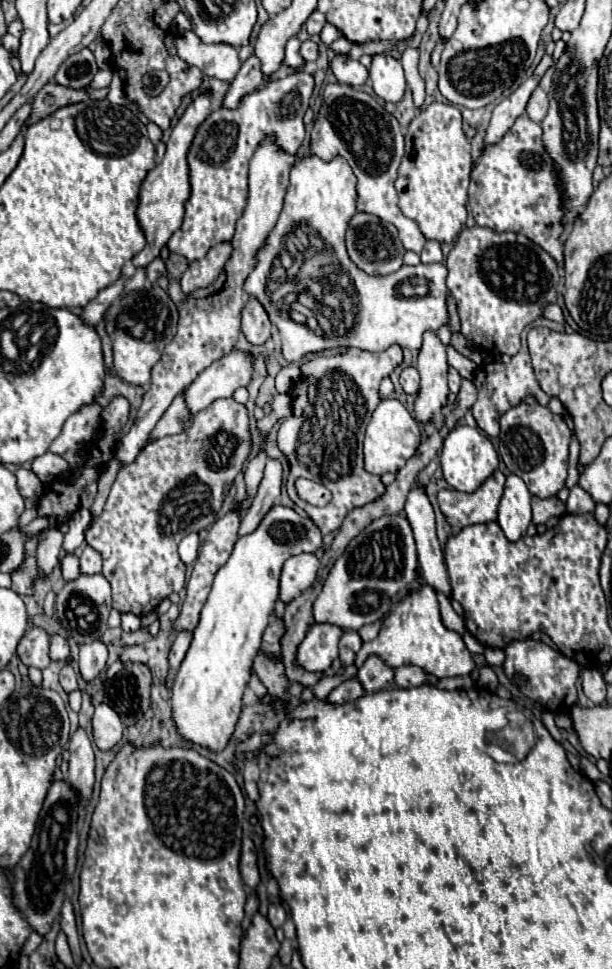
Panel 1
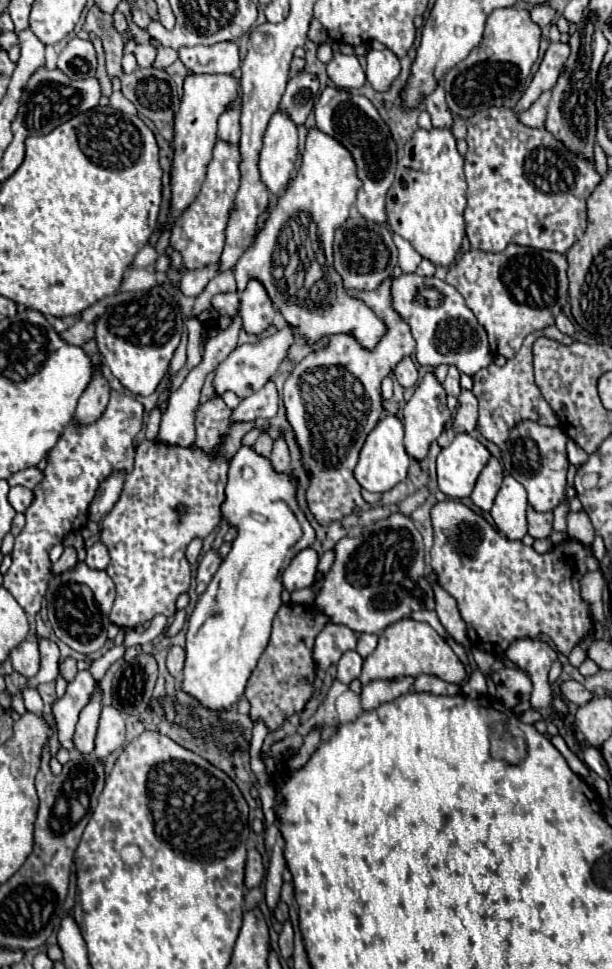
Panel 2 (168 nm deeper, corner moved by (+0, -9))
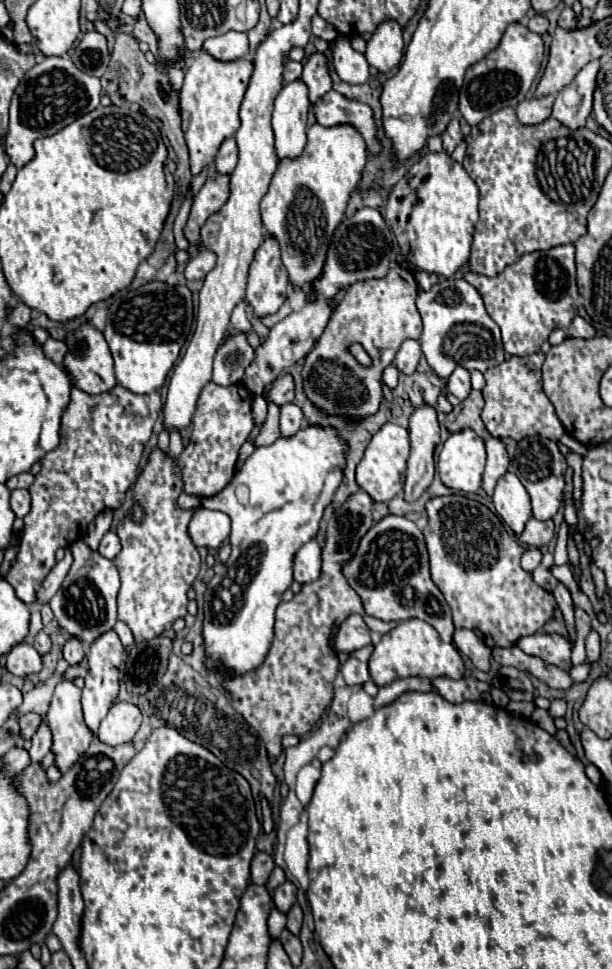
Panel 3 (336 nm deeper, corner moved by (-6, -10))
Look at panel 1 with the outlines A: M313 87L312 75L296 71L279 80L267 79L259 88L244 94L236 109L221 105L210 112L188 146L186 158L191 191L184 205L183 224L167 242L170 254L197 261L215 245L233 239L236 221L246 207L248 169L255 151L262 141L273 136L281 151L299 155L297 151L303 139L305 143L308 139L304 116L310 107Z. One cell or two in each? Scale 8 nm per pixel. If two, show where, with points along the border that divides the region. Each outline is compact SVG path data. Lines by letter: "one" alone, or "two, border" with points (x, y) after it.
A: one

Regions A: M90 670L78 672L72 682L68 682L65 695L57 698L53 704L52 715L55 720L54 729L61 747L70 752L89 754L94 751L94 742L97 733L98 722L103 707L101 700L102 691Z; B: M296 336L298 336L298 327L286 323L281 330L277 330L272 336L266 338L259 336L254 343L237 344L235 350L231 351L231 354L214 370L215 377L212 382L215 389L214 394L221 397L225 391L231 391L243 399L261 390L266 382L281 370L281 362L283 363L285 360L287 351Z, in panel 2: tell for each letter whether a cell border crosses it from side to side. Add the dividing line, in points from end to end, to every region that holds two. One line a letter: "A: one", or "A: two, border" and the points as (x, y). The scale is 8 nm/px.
A: two, border (96, 682), (86, 703), (78, 713), (73, 732), (75, 751)
B: one

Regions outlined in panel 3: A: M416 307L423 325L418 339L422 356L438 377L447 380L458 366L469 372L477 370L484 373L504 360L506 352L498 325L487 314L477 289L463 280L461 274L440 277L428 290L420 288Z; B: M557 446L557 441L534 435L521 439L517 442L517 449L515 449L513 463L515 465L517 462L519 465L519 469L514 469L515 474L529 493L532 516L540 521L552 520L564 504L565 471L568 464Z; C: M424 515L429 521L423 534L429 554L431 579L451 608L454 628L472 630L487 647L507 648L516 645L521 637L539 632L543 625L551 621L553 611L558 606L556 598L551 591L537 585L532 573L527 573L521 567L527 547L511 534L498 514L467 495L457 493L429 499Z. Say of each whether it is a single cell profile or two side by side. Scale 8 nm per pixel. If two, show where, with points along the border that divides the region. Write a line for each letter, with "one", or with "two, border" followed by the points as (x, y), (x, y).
A: one
B: one
C: one

